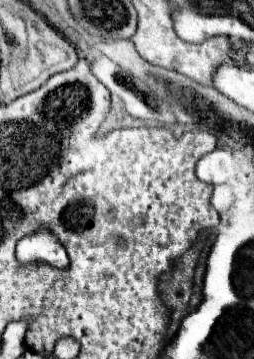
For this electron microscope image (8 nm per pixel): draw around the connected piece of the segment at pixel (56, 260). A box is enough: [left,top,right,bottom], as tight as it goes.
[16,230,68,270]

